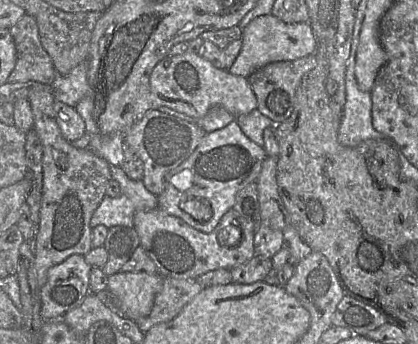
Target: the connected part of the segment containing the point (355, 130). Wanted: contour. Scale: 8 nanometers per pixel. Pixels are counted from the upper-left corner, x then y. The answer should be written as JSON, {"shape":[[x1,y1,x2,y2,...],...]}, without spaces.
{"shape":[[359,39,351,41,350,55,347,60,345,74,346,101,343,107,341,125,350,131,351,142,362,138,383,139,385,136,378,132,372,123,371,92,362,91,355,77,355,61]]}

